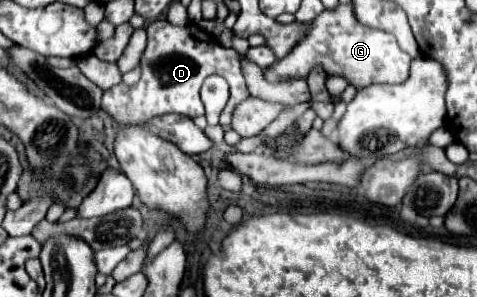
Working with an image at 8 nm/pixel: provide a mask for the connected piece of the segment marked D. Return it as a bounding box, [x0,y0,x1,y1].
[101,20,249,126]

